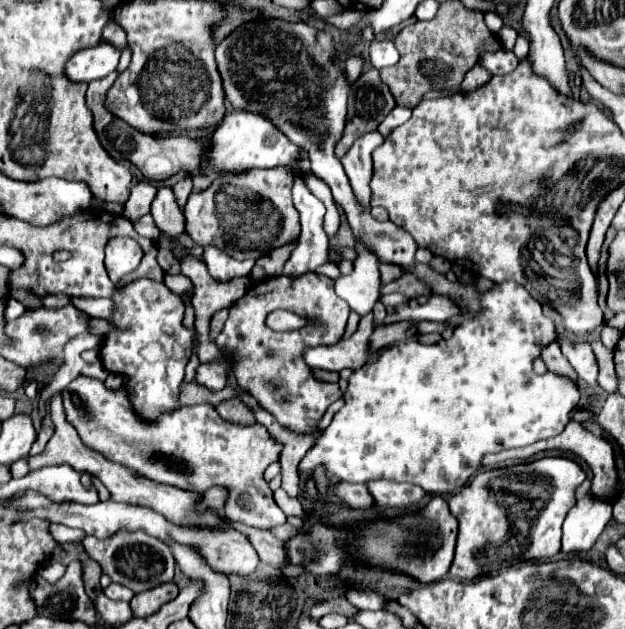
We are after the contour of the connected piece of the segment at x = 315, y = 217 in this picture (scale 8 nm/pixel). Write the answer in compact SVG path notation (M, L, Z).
M295 177L293 201L295 209L301 215L301 235L295 243L291 257L283 267L283 275L287 277L299 277L329 263L327 235L323 231L323 215L325 215L323 201L313 197L299 177Z

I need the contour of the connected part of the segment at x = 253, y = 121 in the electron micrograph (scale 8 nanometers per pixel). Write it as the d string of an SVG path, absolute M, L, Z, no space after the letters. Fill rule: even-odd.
M237 111L237 113L229 113L223 117L223 123L215 129L213 139L209 149L203 153L201 157L201 173L227 173L227 171L245 171L245 169L269 169L269 167L277 167L277 165L289 165L295 175L299 175L301 167L297 163L297 145L291 145L291 141L279 131L275 129L273 123L269 123L265 117L257 117L253 113L247 111Z

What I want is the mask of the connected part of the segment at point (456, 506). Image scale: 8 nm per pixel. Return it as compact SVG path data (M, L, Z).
M563 457L479 473L449 497L449 509L459 521L455 559L449 575L471 581L493 569L555 557L561 549L561 523L575 505L575 487L583 481L583 469Z

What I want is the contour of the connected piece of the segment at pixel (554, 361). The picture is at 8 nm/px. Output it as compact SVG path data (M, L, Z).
M553 341L553 343L545 345L545 349L541 349L541 359L545 361L545 365L547 365L549 371L559 373L559 375L567 375L573 381L577 381L577 373L573 371L573 367L567 361L567 357L561 353L561 347L559 347L557 341Z

